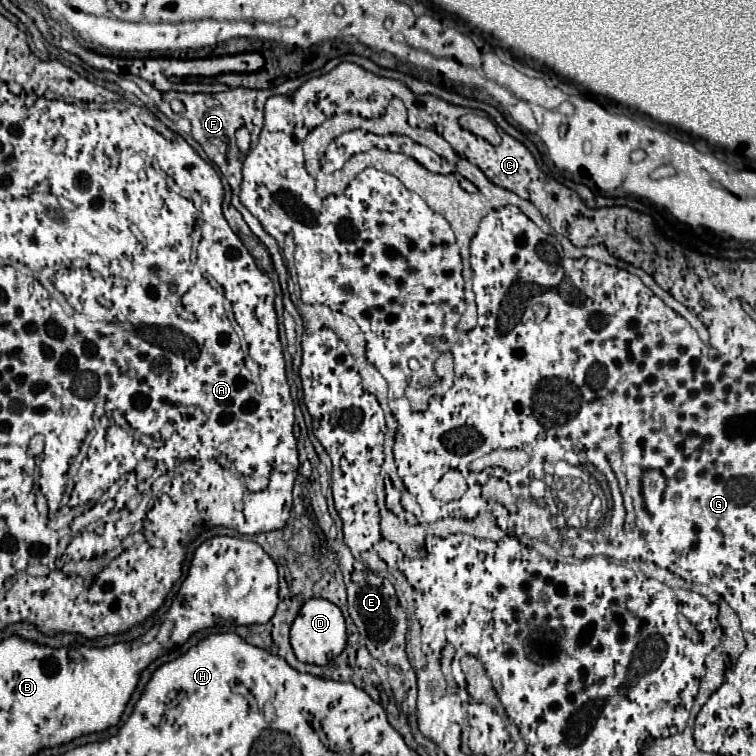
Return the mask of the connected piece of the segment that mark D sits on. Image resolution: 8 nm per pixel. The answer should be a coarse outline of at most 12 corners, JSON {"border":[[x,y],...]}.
{"border":[[308,600],[290,630],[300,662],[326,666],[346,648],[338,606]]}

